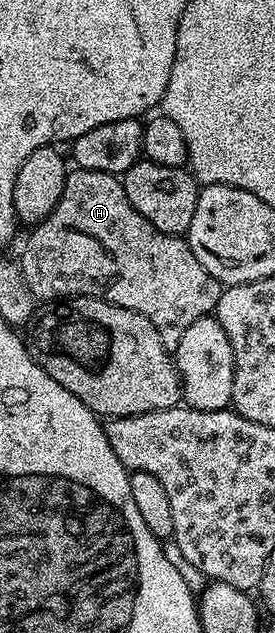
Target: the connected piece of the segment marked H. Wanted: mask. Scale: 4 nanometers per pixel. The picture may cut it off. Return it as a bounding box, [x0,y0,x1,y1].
[18,169,222,352]

